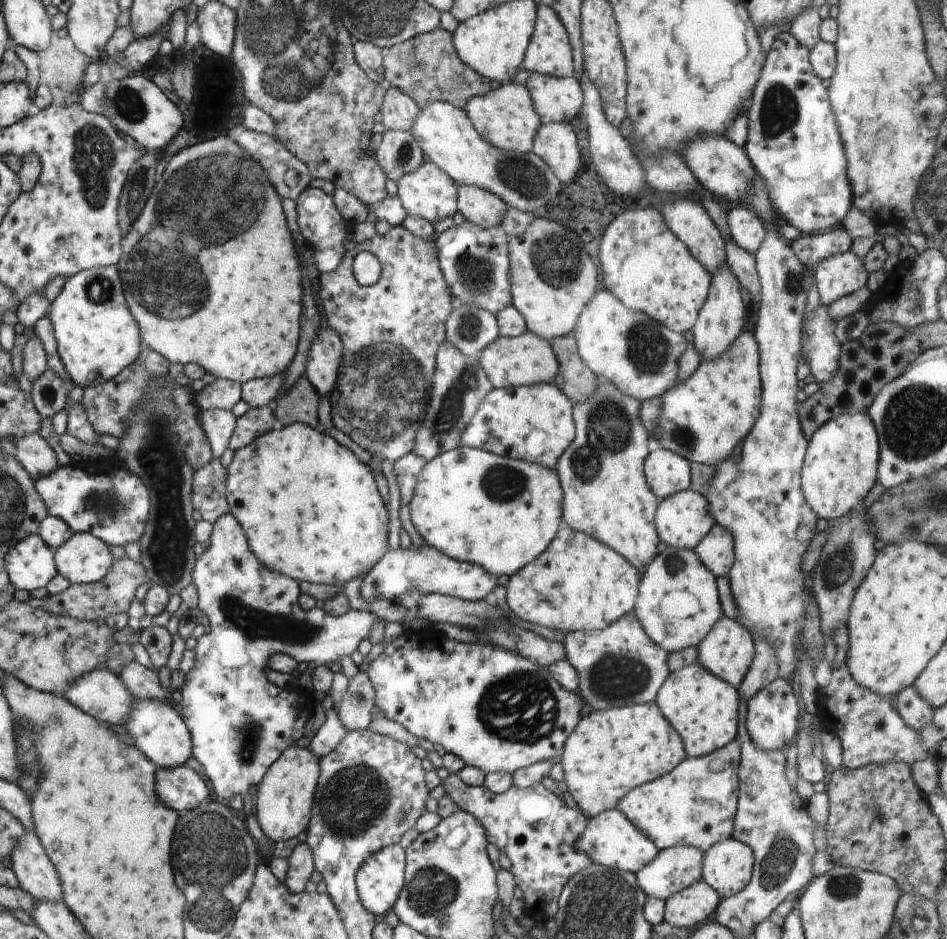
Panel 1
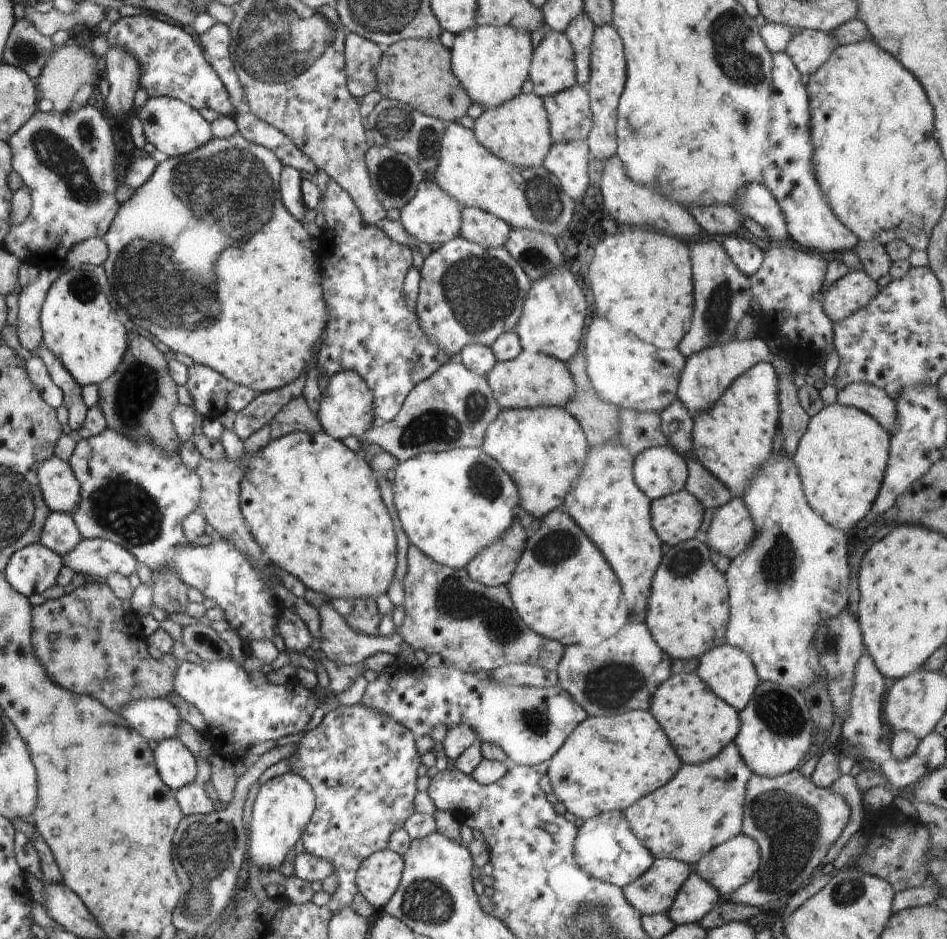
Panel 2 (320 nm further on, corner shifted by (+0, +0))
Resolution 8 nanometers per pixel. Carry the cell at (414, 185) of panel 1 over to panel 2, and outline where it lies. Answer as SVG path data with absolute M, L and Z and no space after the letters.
M424 177L418 185L412 200L403 206L400 213L400 222L406 232L416 240L426 244L444 244L452 240L461 230L462 207L442 187L439 187L433 179Z

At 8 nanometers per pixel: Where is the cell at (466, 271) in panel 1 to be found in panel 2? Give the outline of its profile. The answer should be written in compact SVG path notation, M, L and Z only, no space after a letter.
M460 234L432 251L424 259L419 273L421 279L415 312L420 328L432 344L447 353L450 360L457 359L462 349L469 344L491 347L500 334L514 331L532 283L516 259L509 255L505 246L485 247L466 240Z

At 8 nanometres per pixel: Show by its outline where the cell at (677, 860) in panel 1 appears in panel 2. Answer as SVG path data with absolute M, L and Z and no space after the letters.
M655 858L644 874L622 890L626 900L642 914L666 913L693 871L693 867L685 862Z

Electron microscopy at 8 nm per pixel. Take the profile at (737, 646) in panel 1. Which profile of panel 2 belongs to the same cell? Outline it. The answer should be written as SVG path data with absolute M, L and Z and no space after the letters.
M726 642L699 657L696 673L698 678L703 680L710 690L714 691L715 695L718 695L738 712L748 704L756 686L761 681L752 659L738 647L733 647Z

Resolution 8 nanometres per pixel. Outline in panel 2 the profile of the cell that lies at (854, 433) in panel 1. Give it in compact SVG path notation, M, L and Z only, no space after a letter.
M838 402L825 406L818 414L809 417L807 429L793 456L793 463L798 469L806 502L832 525L832 528L849 535L852 527L871 511L890 458L889 435L887 430L866 412Z

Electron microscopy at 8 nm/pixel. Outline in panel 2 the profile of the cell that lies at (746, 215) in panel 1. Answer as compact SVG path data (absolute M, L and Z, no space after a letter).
M728 235L720 239L734 266L750 278L762 266L765 252L756 244L740 237Z

